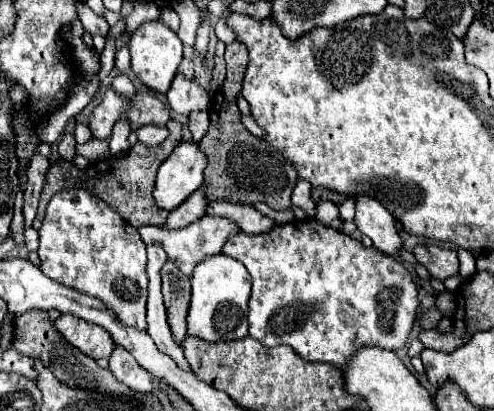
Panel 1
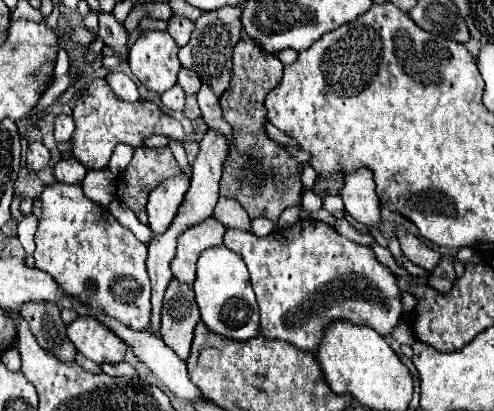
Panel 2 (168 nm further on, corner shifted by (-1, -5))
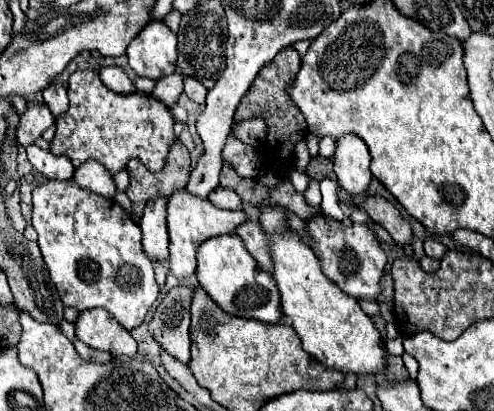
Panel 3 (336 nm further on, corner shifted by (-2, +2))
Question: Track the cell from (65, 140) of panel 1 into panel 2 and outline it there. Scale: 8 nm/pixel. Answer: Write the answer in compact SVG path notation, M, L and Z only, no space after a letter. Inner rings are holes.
M57 116L57 122L55 122L55 140L59 144L63 142L69 142L71 136L73 136L73 130L75 130L75 124L73 124L73 118L71 116Z

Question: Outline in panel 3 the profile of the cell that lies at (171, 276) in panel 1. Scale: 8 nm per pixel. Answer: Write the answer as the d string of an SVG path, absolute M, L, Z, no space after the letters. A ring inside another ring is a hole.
M174 287L150 321L152 337L178 361L190 361L190 299L194 287Z

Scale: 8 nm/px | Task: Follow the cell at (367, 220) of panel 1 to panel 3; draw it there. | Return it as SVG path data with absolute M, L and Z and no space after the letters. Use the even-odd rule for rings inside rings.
M342 135L336 139L334 173L338 183L348 193L364 193L372 179L370 153L358 135Z

